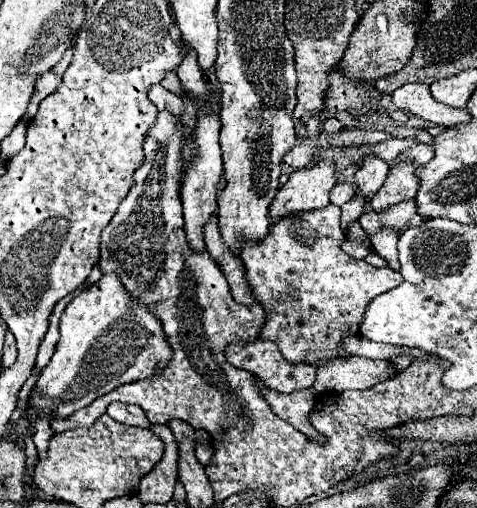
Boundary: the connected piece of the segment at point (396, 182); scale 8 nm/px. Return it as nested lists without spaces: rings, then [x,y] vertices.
[[[401,163],[397,171],[389,171],[381,191],[371,199],[371,209],[375,213],[387,211],[391,205],[413,199],[417,193],[417,175],[413,175],[415,163]]]

